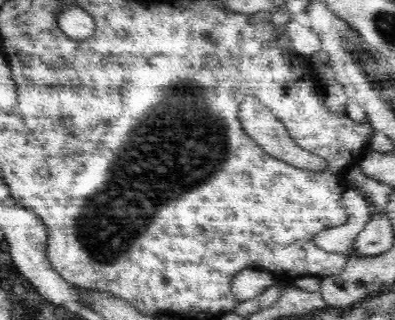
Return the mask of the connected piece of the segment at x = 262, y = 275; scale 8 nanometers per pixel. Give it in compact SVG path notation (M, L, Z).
M243 269L233 276L231 289L242 302L257 297L261 291L275 285L277 280L268 271Z

